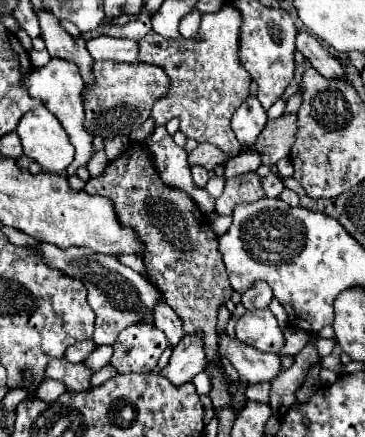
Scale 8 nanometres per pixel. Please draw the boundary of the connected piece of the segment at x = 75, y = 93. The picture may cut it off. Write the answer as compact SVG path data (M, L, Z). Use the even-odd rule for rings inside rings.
M52 58L46 66L42 68L34 68L34 72L24 80L24 86L28 88L32 98L40 98L42 104L56 114L56 118L60 120L60 124L64 126L64 130L70 136L70 142L76 148L76 156L74 162L66 168L66 172L72 176L76 174L78 166L88 164L90 156L92 156L92 136L86 132L84 128L84 104L82 104L82 88L84 88L84 80L78 74L78 66L74 62L66 62L62 58Z

